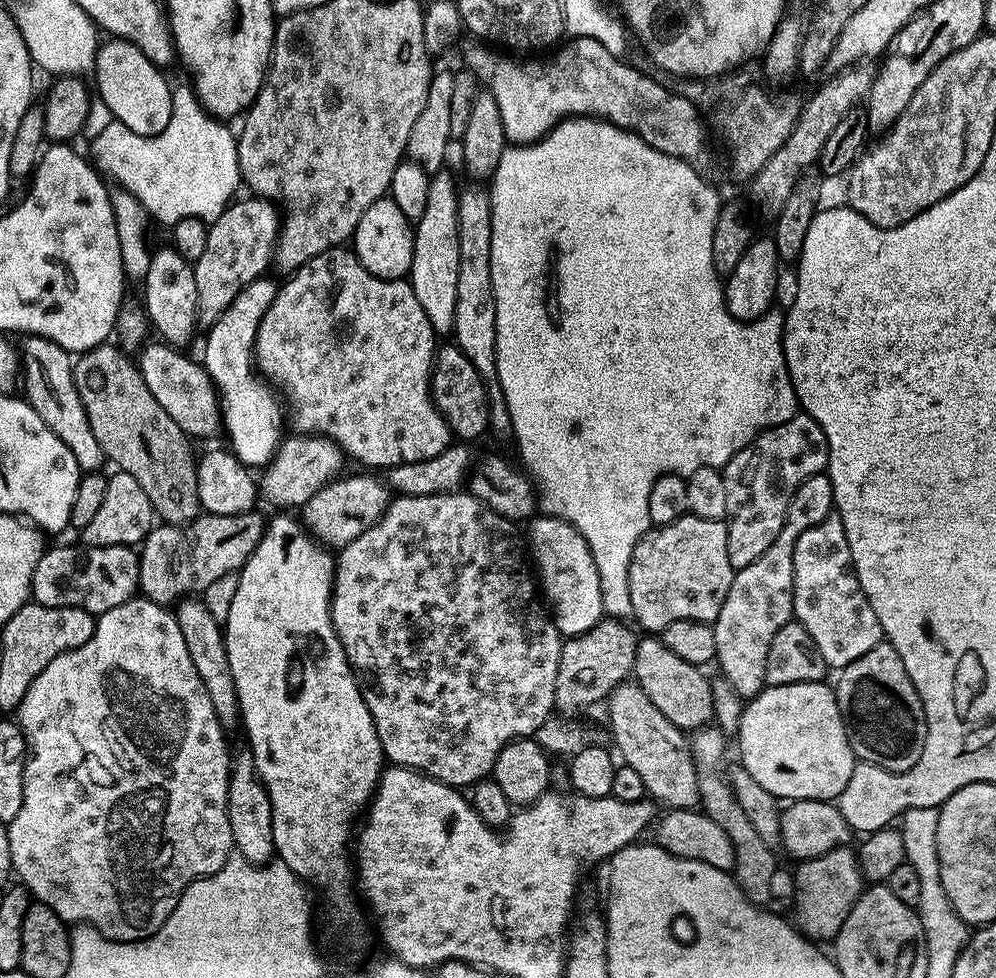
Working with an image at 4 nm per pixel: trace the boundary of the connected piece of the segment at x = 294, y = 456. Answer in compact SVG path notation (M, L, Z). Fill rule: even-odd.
M292 434L281 439L272 461L265 464L258 476L258 492L276 507L276 510L300 510L320 488L325 488L345 471L344 451L327 436Z

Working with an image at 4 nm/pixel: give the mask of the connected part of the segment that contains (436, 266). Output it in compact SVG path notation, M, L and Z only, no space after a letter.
M441 170L430 179L430 191L426 194L426 210L422 210L422 218L415 221L414 235L412 237L412 271L410 273L410 283L414 290L414 298L418 298L418 303L422 306L422 310L426 310L426 318L430 318L430 326L436 331L437 337L451 337L452 327L454 326L454 306L458 302L458 183L454 177L448 173L448 170Z

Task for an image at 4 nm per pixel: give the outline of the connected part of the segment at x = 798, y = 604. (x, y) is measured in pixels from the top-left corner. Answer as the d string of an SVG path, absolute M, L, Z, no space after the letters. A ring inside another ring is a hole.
M838 515L822 518L818 526L810 526L794 542L792 611L795 623L806 626L806 634L814 638L814 646L826 658L829 669L845 668L881 643L884 631L858 582L850 542L846 542L846 526Z

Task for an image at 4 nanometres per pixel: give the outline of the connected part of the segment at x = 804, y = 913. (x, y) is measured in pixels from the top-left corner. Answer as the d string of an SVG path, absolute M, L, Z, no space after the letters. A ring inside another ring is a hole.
M848 846L835 848L818 858L803 861L797 868L800 869L796 872L795 927L813 942L835 941L838 930L842 930L842 922L846 922L846 914L850 914L866 887L855 851Z

